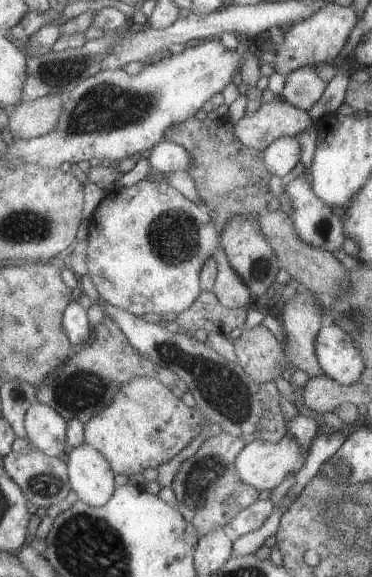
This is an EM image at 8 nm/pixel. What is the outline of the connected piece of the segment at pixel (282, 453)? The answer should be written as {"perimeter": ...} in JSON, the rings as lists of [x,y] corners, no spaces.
{"perimeter":[[[289,433],[283,434],[275,443],[253,440],[236,455],[234,470],[238,478],[258,491],[277,487],[289,474],[295,475],[306,462],[308,449],[302,450],[299,442]]]}

